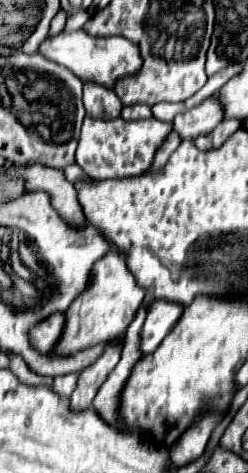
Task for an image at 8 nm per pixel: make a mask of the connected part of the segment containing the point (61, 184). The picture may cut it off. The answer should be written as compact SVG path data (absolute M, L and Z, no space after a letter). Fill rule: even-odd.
M39 164L33 166L19 166L19 176L27 178L27 190L37 192L43 190L53 198L55 210L75 228L81 228L85 224L85 216L81 212L81 206L77 202L75 186L65 180L61 170L45 168Z

